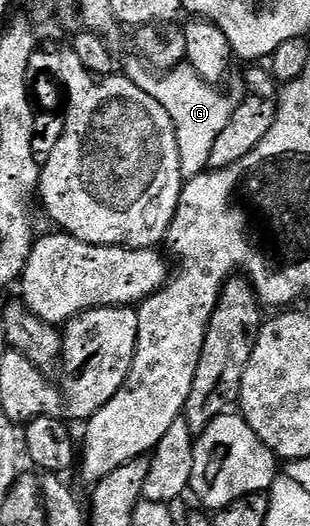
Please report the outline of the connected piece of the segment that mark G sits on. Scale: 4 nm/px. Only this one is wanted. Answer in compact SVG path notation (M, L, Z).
M131 57L126 62L124 75L132 83L142 88L147 95L154 97L154 100L157 100L158 104L162 104L162 108L170 113L178 136L180 170L186 178L196 177L203 173L208 167L214 141L218 140L219 133L226 128L232 115L233 101L223 98L221 89L204 81L186 62L165 74L155 74L145 66L141 59Z

